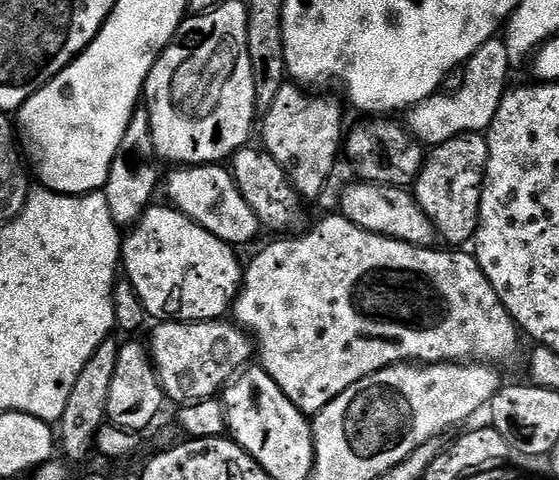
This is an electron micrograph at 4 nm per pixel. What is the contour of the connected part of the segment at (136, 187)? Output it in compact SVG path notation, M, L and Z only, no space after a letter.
M141 108L133 115L131 124L123 136L123 144L119 144L119 153L111 164L109 179L105 181L103 191L118 228L136 226L138 220L144 216L154 201L153 193L157 190L157 165L159 165L159 159L156 144L153 142L150 111Z

